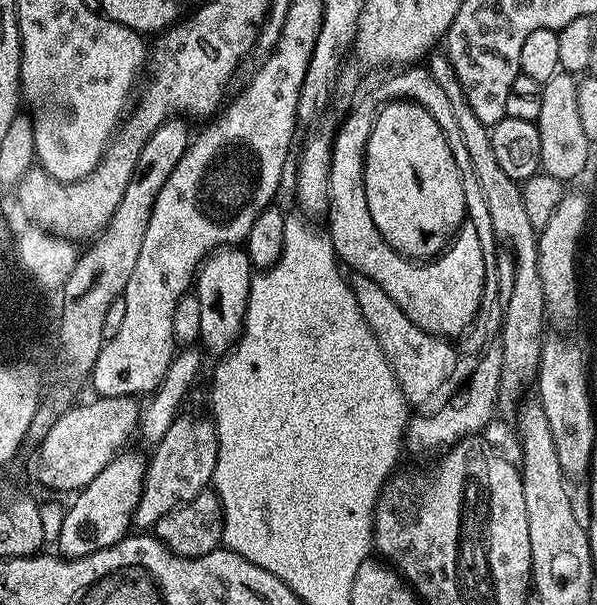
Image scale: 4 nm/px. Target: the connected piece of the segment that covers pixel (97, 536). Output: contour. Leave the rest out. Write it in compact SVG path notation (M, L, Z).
M120 452L85 488L74 494L72 505L66 506L65 523L61 523L61 535L57 549L65 557L84 557L93 555L128 536L133 525L133 514L141 499L143 475L145 472L144 458L135 453Z

